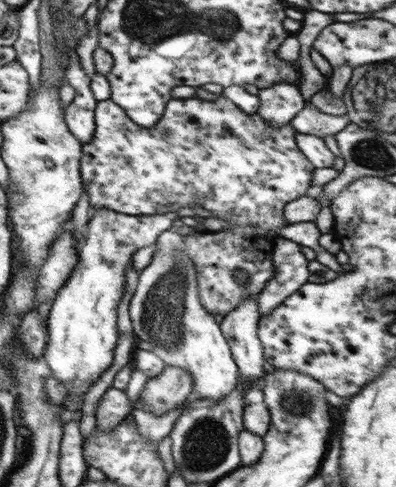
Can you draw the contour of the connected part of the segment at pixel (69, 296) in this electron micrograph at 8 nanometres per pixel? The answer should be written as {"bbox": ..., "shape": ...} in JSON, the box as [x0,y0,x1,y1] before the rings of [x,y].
{"bbox":[43,208,181,404],"shape":[[[95,208],[91,210],[89,216],[87,223],[89,231],[78,251],[79,262],[73,269],[69,280],[56,294],[49,312],[47,321],[49,338],[43,357],[47,361],[46,364],[51,367],[52,377],[65,383],[67,387],[65,400],[67,397],[83,395],[79,398],[81,404],[89,388],[112,366],[119,337],[117,307],[125,292],[125,270],[130,268],[129,260],[139,248],[155,243],[161,232],[169,230],[173,221],[181,218],[177,212],[166,212],[154,215],[151,220],[146,220],[141,216],[121,214],[105,208]]]}

